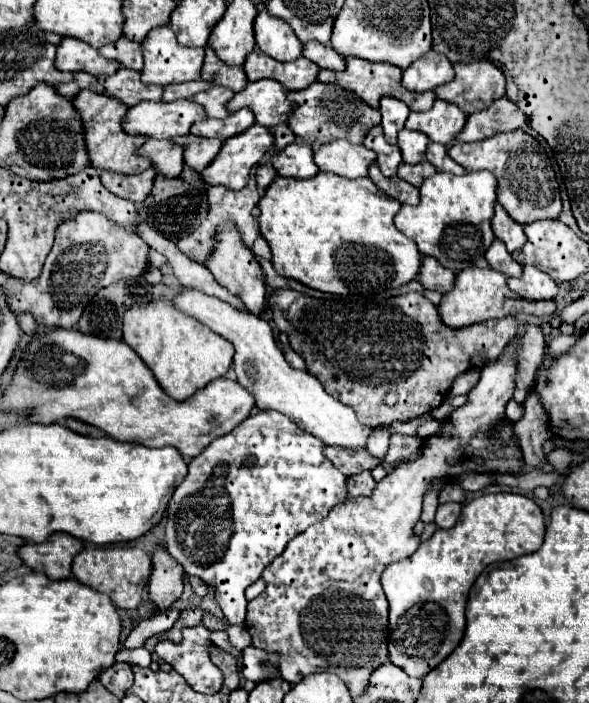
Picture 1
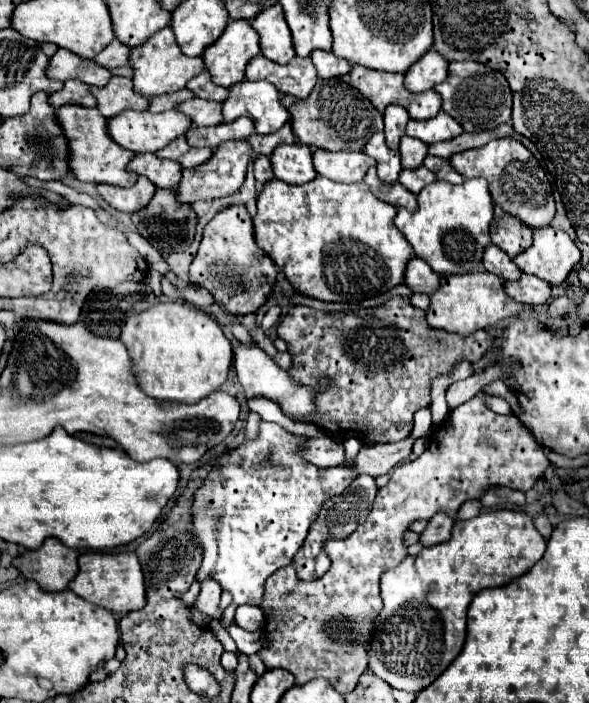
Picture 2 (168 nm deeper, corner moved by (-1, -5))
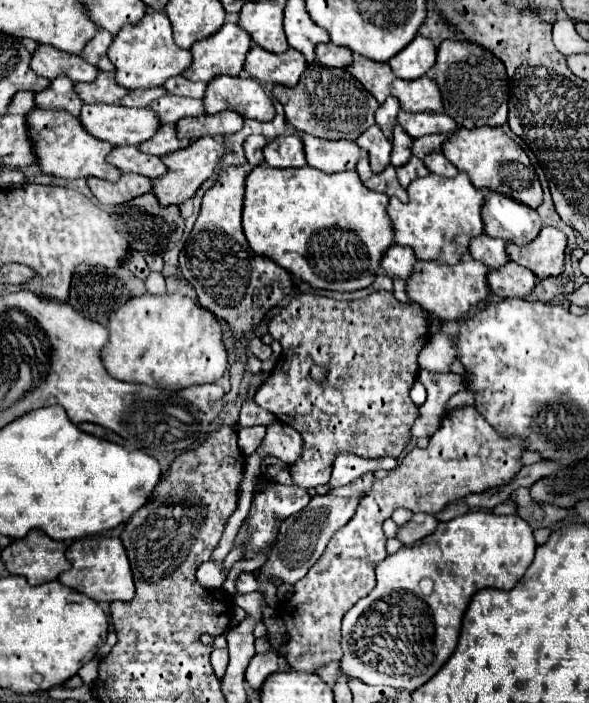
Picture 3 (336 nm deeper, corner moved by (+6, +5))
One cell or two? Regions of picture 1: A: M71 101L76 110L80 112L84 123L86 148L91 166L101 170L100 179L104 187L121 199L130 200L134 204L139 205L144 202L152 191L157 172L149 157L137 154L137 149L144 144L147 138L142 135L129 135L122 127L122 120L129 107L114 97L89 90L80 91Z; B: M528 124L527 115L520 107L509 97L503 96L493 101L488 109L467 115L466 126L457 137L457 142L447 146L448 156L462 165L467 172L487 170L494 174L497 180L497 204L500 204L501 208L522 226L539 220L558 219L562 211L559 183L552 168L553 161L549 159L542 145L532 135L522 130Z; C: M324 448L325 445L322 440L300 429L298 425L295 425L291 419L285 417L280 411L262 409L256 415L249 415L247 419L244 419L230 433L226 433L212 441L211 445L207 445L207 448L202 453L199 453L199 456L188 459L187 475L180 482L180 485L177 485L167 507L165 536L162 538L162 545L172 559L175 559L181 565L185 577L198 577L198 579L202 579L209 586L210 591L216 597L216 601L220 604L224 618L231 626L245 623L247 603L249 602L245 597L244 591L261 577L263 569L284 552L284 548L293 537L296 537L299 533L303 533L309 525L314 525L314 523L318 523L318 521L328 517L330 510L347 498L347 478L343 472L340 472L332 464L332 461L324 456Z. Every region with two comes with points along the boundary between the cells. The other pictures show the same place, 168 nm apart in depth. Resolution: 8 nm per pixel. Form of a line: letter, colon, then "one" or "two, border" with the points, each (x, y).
A: two, border (152, 167), (150, 166), (133, 174), (115, 172), (109, 169), (101, 170)
B: two, border (521, 130), (500, 131), (479, 141), (457, 141)
C: one

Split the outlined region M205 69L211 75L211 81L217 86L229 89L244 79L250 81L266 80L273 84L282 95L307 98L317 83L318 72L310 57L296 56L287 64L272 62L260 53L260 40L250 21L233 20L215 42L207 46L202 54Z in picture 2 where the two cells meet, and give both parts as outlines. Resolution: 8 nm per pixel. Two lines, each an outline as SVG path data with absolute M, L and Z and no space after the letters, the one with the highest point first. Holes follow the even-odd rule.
M233 20L215 42L207 46L202 57L211 81L229 89L246 79L246 66L260 54L260 40L250 21Z
M258 54L246 66L246 80L266 80L282 95L307 98L317 83L318 72L310 57L296 56L287 64L277 64Z

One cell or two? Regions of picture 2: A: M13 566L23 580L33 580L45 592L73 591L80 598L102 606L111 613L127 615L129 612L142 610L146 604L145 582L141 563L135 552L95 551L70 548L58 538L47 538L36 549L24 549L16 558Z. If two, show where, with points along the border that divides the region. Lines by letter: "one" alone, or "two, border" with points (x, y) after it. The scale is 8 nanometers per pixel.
A: two, border (81, 551), (77, 559), (77, 572), (67, 585), (68, 588)

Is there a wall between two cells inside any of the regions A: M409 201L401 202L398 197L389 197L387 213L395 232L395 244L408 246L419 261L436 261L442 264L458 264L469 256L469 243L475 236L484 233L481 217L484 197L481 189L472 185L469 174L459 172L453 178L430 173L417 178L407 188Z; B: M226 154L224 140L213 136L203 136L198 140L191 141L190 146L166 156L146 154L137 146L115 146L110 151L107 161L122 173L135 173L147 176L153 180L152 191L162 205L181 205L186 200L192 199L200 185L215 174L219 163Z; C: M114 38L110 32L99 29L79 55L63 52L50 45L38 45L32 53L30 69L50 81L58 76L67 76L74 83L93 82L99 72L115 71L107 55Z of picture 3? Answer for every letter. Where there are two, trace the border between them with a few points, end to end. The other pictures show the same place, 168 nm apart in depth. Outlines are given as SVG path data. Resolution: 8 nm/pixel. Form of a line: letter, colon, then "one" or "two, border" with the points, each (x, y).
A: one
B: two, border (161, 157), (160, 159), (167, 170), (164, 175), (160, 175), (153, 181)
C: two, border (79, 54), (90, 63), (101, 70)

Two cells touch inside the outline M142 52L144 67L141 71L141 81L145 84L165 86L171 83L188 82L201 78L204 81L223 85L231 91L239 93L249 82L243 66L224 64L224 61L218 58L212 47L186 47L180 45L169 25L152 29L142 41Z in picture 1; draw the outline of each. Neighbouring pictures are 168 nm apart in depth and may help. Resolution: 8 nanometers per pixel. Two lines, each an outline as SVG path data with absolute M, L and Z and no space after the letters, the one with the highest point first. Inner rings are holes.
M169 25L152 29L142 41L142 52L144 57L144 67L141 71L142 83L165 86L201 78L205 48L180 45Z
M205 46L205 60L201 79L228 87L235 93L242 91L249 82L243 66L224 64L224 61L221 61L216 55L216 51L209 46Z

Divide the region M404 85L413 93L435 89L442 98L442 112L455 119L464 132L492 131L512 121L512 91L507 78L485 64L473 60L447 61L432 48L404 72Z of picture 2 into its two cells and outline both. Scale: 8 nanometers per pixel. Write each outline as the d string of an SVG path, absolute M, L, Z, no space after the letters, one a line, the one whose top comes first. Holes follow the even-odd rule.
M434 48L427 50L407 72L404 72L405 88L413 93L434 89L447 78L448 64L449 61L442 58L437 50Z
M473 60L449 61L448 75L434 89L441 95L442 112L455 119L464 132L492 131L512 121L512 91L502 72Z

